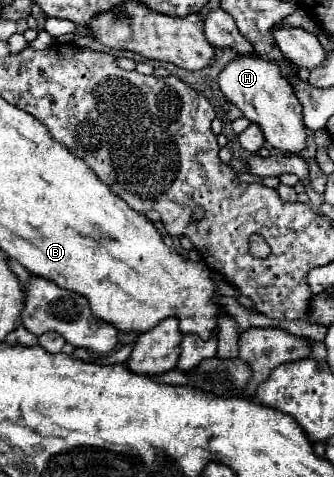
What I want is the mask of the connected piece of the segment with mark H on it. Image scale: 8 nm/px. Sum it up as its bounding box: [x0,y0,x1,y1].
[218,55,306,155]

